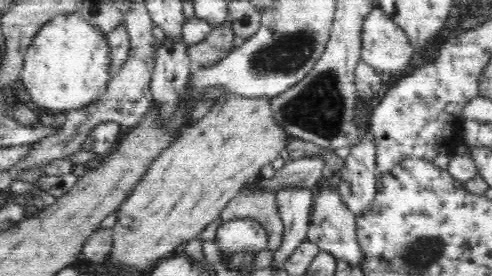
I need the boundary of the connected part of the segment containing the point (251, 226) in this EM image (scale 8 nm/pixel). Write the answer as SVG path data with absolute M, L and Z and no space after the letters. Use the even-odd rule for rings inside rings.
M236 218L224 221L218 228L215 242L220 244L224 256L232 257L236 253L254 253L268 248L267 230L255 219Z

